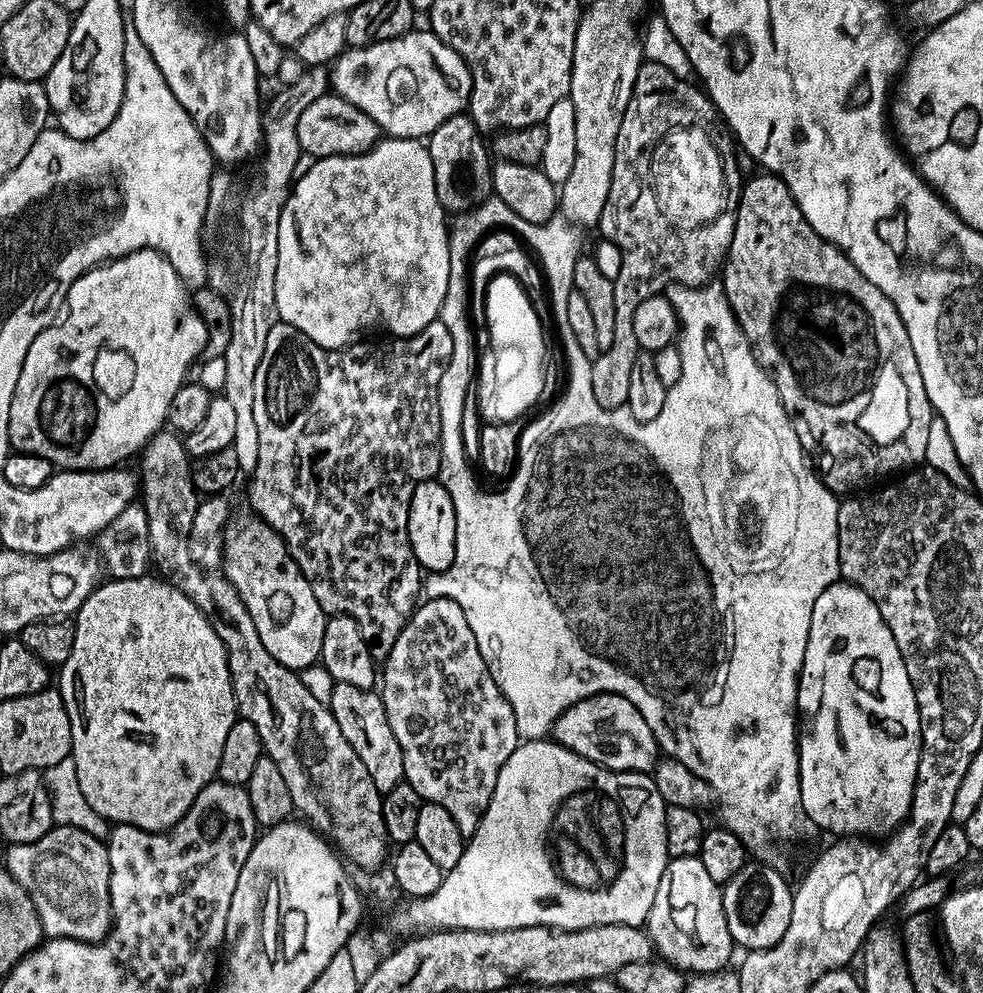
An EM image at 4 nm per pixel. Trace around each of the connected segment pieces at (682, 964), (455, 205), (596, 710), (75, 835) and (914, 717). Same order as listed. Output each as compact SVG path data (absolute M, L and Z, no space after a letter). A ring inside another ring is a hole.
M673 856L668 868L658 882L658 894L654 894L654 906L646 931L659 959L673 964L685 974L723 972L732 960L732 935L726 926L726 914L722 906L724 897L721 885L710 878L699 856Z
M461 114L447 118L427 137L426 143L430 162L434 162L434 190L438 190L438 202L445 213L468 212L493 195L490 148L471 116Z
M599 692L596 696L582 698L578 702L574 702L574 706L567 708L553 722L550 736L562 747L574 750L574 754L599 764L602 768L608 768L612 772L651 773L661 755L660 745L656 743L650 726L646 726L646 718L642 718L642 714L638 714L634 702L630 702L613 692Z
M54 826L38 842L13 844L7 849L6 871L28 892L45 937L57 940L103 940L112 927L110 902L110 862L107 843L99 836L86 834L74 826Z
M837 582L822 590L822 594L818 594L818 602L814 602L814 610L810 614L810 638L806 642L806 658L800 671L796 707L800 749L800 797L809 821L815 827L817 824L828 832L836 832L832 834L840 838L884 838L895 832L905 820L909 819L912 810L912 795L920 757L918 698L910 682L910 674L906 674L906 666L902 662L902 650L898 650L898 642L894 642L894 634L890 634L890 626L886 626L886 618L882 618L882 610L878 610L874 598L870 598L866 590L847 582Z

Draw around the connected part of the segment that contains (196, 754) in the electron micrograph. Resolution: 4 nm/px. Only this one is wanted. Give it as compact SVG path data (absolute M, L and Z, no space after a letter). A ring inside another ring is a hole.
M145 574L138 578L125 580L105 579L82 602L82 606L74 614L74 642L70 650L70 658L59 665L60 684L58 690L62 694L62 702L66 706L66 714L70 714L70 738L72 739L71 759L74 770L78 774L78 786L82 786L82 794L86 802L94 806L97 815L113 825L129 824L147 832L167 832L190 810L194 798L202 794L202 790L213 780L217 779L218 762L222 762L222 745L230 734L230 726L238 719L236 699L230 682L230 666L226 658L226 650L222 646L222 638L214 634L214 626L182 594L182 590L175 588L163 578L152 574Z

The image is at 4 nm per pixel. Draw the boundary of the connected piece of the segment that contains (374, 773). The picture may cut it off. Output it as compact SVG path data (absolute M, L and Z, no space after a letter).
M344 681L333 683L327 705L346 742L354 746L354 754L362 758L362 766L366 766L370 778L374 778L374 786L378 786L381 794L401 784L404 780L402 746L398 746L398 738L394 738L394 730L390 730L390 718L386 718L386 706L382 706L379 691L359 689Z

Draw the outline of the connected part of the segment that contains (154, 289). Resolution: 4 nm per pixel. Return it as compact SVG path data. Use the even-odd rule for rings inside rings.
M143 248L137 252L131 252L125 256L119 256L117 260L109 260L106 264L99 264L97 268L91 268L86 274L82 274L70 286L68 298L66 301L66 311L57 319L56 323L50 325L46 330L42 330L42 334L38 334L38 338L34 338L34 342L30 342L30 350L26 350L26 362L22 362L22 374L18 374L18 386L14 386L14 398L10 398L10 418L8 419L8 442L16 452L25 452L26 454L34 454L46 458L52 465L60 470L95 470L97 468L115 468L123 465L127 456L135 457L137 453L147 444L149 438L155 436L157 432L165 427L170 401L174 398L174 394L178 394L178 390L189 379L188 371L201 359L204 347L208 345L208 325L204 323L204 319L200 317L195 308L192 307L192 297L190 295L189 285L184 283L183 278L174 270L174 266L170 266L168 257L163 256L161 252L156 252L153 248Z

